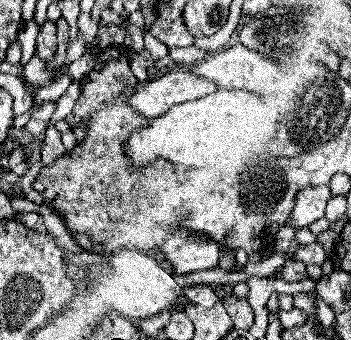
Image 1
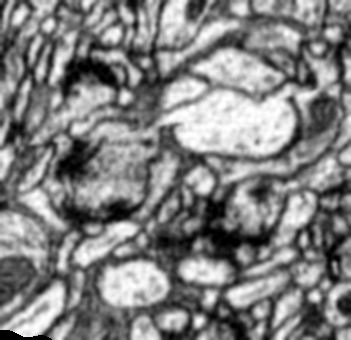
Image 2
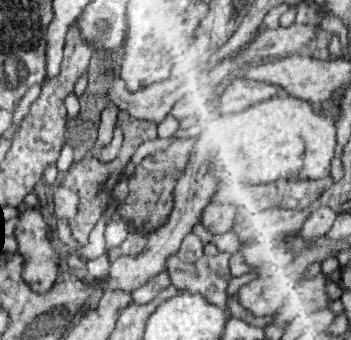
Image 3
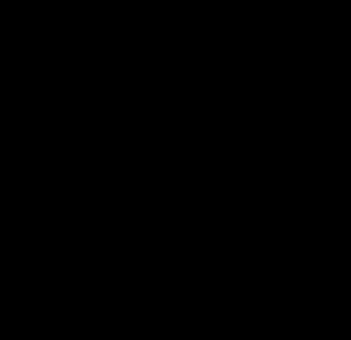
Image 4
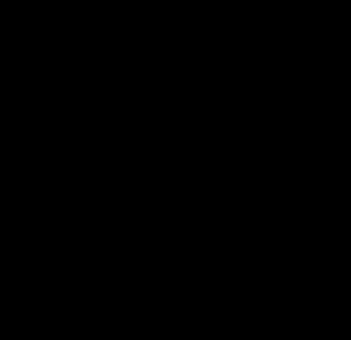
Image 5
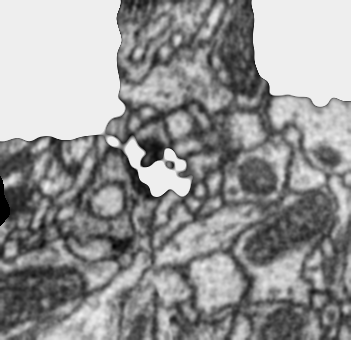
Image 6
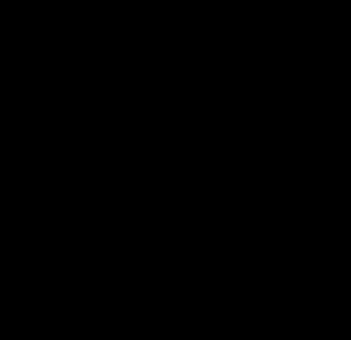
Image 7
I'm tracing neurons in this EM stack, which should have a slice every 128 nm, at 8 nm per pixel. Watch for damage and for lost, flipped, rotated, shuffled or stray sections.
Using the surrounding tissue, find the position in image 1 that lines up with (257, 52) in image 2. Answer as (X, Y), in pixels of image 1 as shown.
(285, 51)

